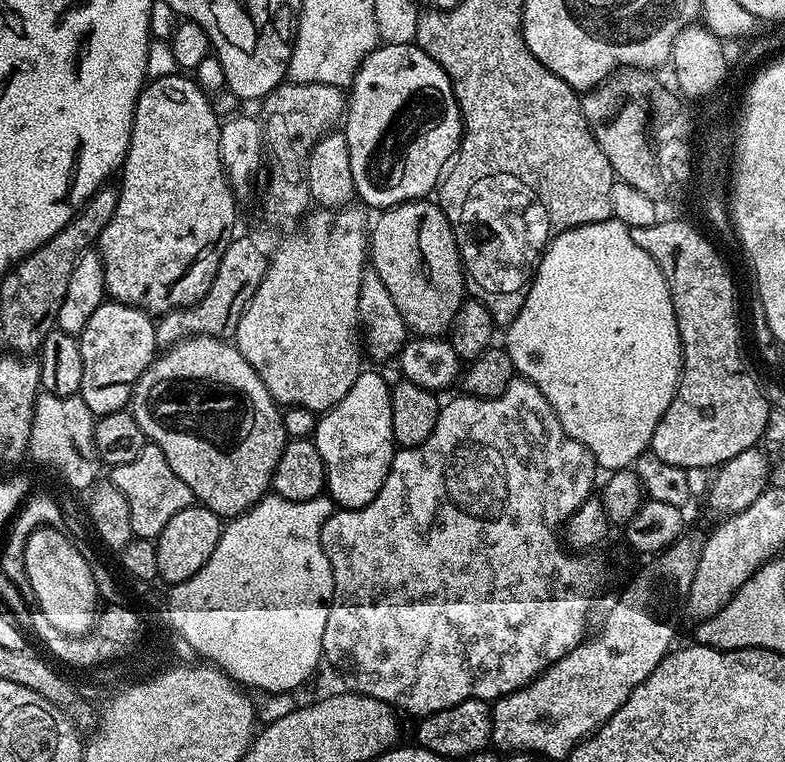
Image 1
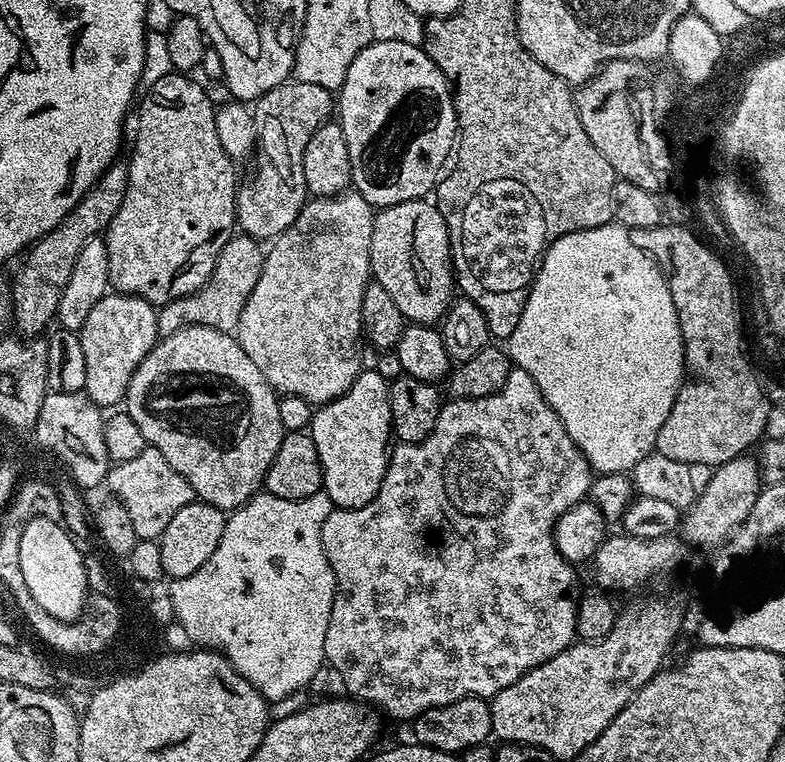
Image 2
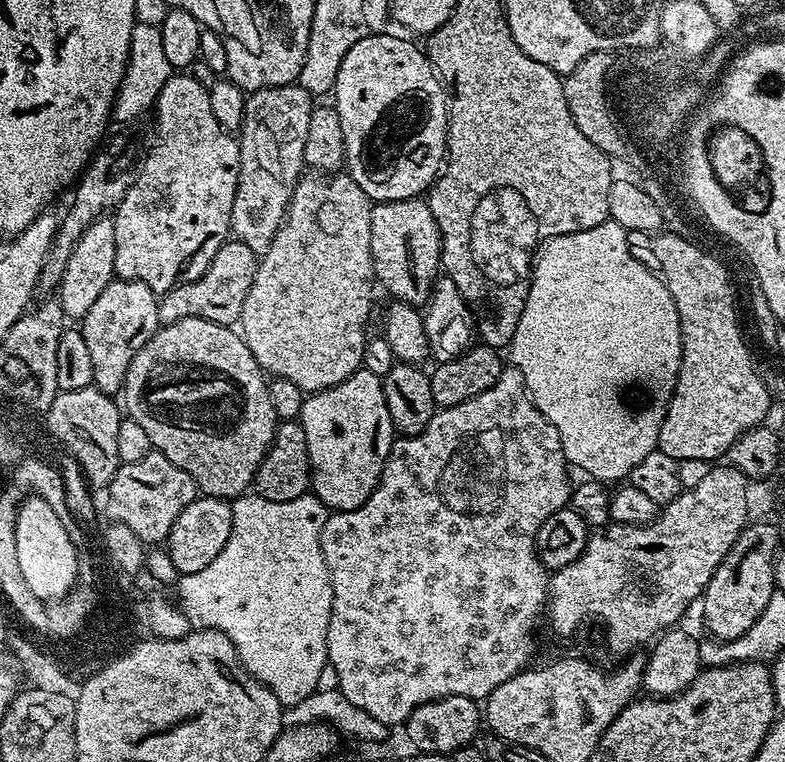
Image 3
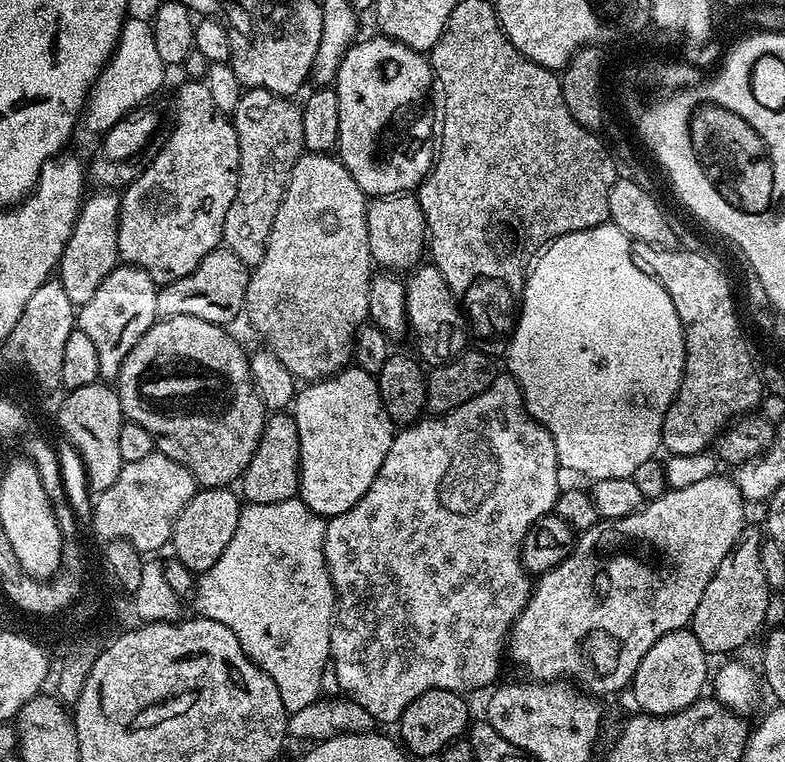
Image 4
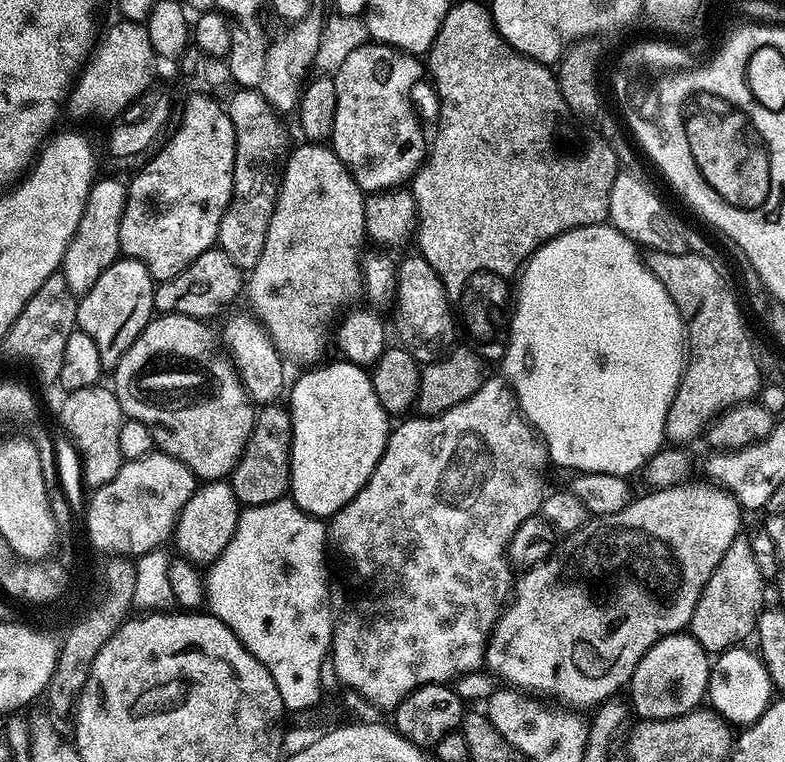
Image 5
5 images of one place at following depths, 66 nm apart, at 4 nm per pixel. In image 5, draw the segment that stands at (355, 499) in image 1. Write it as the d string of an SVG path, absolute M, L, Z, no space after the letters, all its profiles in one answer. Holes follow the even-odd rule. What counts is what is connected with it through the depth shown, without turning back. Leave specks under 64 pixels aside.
M337 359L337 364L324 364L312 366L309 372L304 372L296 381L291 381L290 391L286 396L286 407L292 413L292 449L290 450L290 458L288 462L288 487L290 489L290 498L300 507L303 512L317 518L331 518L336 515L338 510L342 510L351 500L356 497L358 490L362 490L362 486L366 486L366 482L370 478L370 474L374 474L374 466L378 466L378 462L382 458L382 454L386 450L386 442L390 431L390 413L384 409L382 402L378 402L378 394L374 394L374 386L372 378L367 367L352 364L349 360Z

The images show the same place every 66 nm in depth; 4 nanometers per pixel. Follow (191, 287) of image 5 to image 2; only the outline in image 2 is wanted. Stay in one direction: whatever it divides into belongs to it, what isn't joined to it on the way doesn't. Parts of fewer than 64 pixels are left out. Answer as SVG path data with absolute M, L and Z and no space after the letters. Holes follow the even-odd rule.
M233 234L226 242L226 246L222 246L222 254L218 254L218 262L206 283L194 294L178 298L174 302L163 305L157 311L157 337L178 334L178 330L195 324L235 333L238 322L242 318L242 306L246 306L254 286L258 286L258 278L264 269L265 255L261 241L252 236Z

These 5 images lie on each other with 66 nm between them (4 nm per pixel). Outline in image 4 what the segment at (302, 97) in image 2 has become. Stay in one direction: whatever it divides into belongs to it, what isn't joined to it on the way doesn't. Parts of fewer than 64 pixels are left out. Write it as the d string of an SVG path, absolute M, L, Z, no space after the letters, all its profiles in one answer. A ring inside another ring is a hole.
M250 88L241 91L234 113L240 151L240 177L234 202L230 202L230 210L226 210L222 244L249 266L262 262L262 254L266 254L270 226L274 226L278 206L282 206L290 170L305 151L301 105L292 103L296 102L275 96L264 88Z

